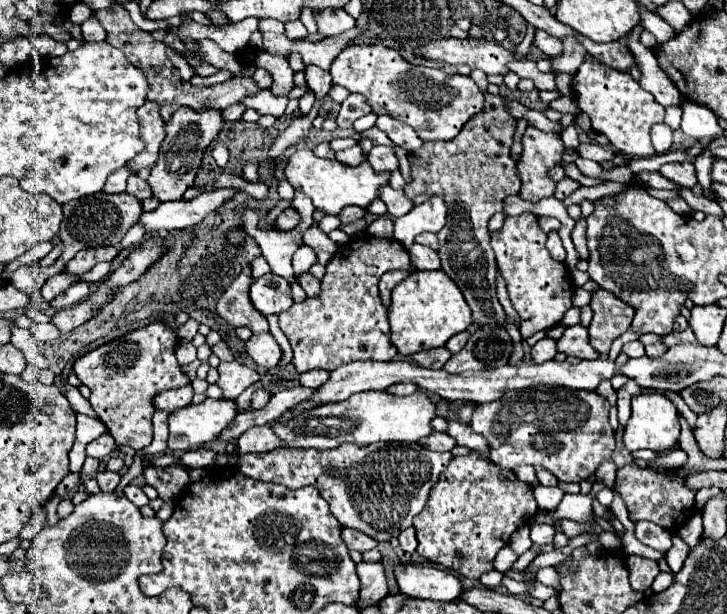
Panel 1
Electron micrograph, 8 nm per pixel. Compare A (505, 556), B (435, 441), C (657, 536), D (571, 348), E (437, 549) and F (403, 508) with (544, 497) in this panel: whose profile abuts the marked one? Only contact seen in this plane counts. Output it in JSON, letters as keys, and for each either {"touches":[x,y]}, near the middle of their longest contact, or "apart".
{"A":"apart","B":"apart","C":"apart","D":"apart","E":{"touches":[535,500]},"F":"apart"}

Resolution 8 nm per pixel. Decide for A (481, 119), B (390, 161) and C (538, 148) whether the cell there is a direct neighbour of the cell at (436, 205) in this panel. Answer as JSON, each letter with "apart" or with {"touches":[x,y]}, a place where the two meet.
{"A":{"touches":[447,212]},"B":"apart","C":"apart"}

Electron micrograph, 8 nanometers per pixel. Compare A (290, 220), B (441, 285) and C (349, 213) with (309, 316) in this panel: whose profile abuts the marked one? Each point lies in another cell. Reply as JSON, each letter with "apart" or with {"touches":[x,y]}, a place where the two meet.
{"A":"apart","B":{"touches":[389,332]},"C":"apart"}

